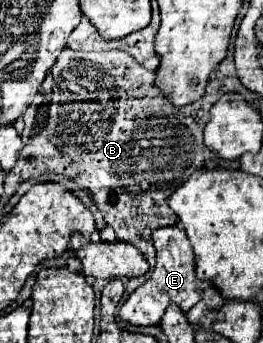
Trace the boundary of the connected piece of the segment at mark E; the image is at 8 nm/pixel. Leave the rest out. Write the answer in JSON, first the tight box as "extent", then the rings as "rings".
{"extent":[119,225,225,327],"rings":[[[179,225],[159,227],[157,231],[153,231],[153,243],[157,249],[157,265],[153,269],[153,275],[141,287],[137,287],[127,297],[127,301],[121,305],[119,317],[123,321],[137,325],[137,327],[139,325],[155,325],[161,321],[161,317],[171,301],[177,303],[183,311],[187,311],[201,299],[207,299],[211,303],[211,309],[219,309],[225,303],[225,299],[221,297],[221,293],[217,291],[217,287],[213,283],[197,279],[193,249],[189,245],[185,231]]]}

